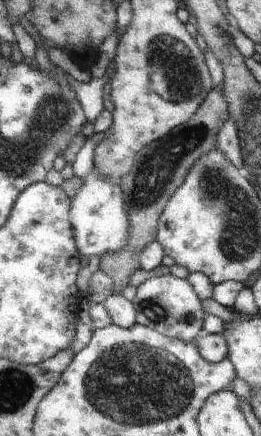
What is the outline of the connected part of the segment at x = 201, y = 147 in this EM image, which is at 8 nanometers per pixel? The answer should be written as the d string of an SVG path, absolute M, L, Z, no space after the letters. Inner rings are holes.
M214 85L194 114L184 123L178 125L174 130L168 132L160 140L152 141L144 145L134 156L130 170L121 178L122 200L125 206L126 218L128 220L128 236L124 246L117 251L101 254L99 258L99 269L104 271L112 279L112 293L120 293L128 285L130 275L139 268L139 252L149 243L155 240L155 228L164 205L168 202L170 195L182 184L189 168L207 152L217 145L217 132L225 121L230 120L227 104L222 94L220 85Z

